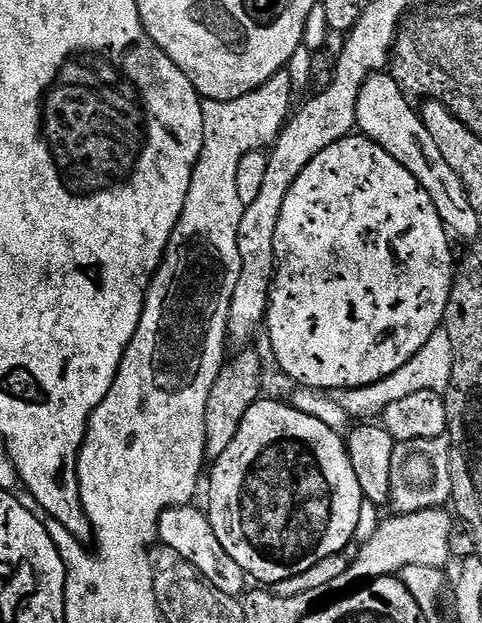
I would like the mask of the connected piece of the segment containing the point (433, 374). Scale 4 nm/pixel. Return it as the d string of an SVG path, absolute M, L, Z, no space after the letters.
M434 336L405 366L394 371L388 380L382 380L364 388L331 388L326 391L326 396L331 402L340 406L341 410L345 410L345 414L352 421L371 422L382 417L383 411L393 402L401 398L409 398L409 394L431 392L444 395L450 386L452 362L452 351L440 337Z

